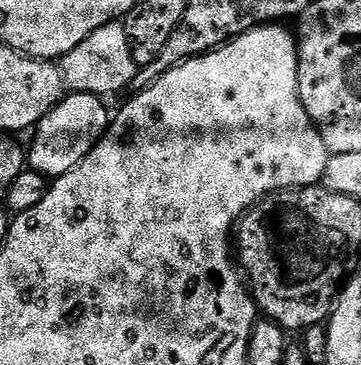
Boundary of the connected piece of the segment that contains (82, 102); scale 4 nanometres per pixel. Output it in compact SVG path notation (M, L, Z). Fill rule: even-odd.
M69 93L50 113L34 127L32 147L26 150L26 162L38 174L49 179L60 178L79 164L104 135L110 125L110 110L104 107L105 99L95 94Z

